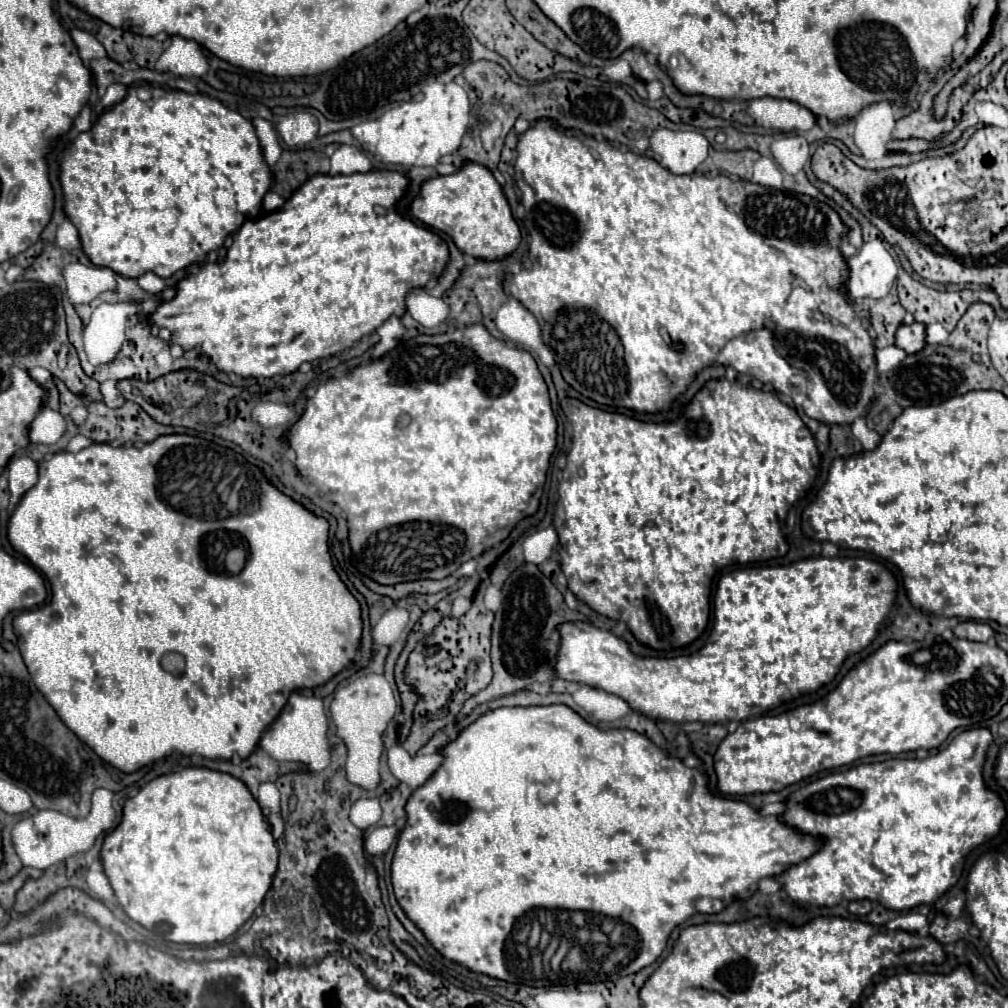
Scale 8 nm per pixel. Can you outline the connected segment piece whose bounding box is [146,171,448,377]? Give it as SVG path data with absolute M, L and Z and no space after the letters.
M368 171L368 173L352 173L352 175L314 175L310 181L306 181L284 205L282 209L268 213L260 219L244 221L242 227L234 233L232 245L226 249L224 259L208 261L202 267L198 267L196 273L188 273L180 281L174 283L176 295L172 299L160 301L154 313L146 315L146 321L150 325L156 325L158 329L168 329L170 343L180 345L184 351L192 351L200 347L200 351L224 373L236 373L240 377L274 377L274 375L286 375L294 373L304 361L324 359L338 351L344 351L352 347L356 341L360 341L364 335L378 329L388 317L404 315L404 299L406 293L414 287L426 287L428 283L436 281L442 275L442 269L448 263L448 247L446 243L432 233L426 227L416 225L410 219L404 219L394 211L396 201L404 195L408 187L408 179L402 173L396 171Z

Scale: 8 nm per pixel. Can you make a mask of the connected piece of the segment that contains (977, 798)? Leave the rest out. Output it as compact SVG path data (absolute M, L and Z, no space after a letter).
M976 727L962 731L944 751L922 761L888 759L882 763L856 765L792 791L786 797L786 811L778 819L804 835L820 837L824 843L812 857L786 869L774 879L796 905L808 903L812 907L834 907L844 899L870 899L888 909L902 911L934 903L958 881L966 855L974 847L996 837L1006 817L1004 803L996 793L988 791L982 781L984 753L990 743L990 729Z

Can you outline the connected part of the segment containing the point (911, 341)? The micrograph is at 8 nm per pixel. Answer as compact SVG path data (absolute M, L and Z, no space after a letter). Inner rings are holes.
M922 323L900 325L898 333L894 335L894 345L904 349L908 355L922 351L926 345L926 327Z

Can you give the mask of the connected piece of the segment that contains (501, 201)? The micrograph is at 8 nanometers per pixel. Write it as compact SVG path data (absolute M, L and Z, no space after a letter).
M464 161L464 165L452 175L436 175L426 179L420 187L420 193L410 203L408 213L422 223L450 235L460 251L476 259L502 259L520 243L520 229L512 219L502 187L490 169L472 161Z

